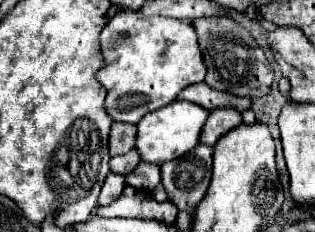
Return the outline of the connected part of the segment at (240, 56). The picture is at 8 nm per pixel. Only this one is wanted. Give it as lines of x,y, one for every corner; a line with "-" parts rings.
198,18
194,28
200,36
202,54
208,68
206,84
210,88
248,98
264,98
270,94
274,82
272,64
266,60
262,48
246,28
236,24
232,18

